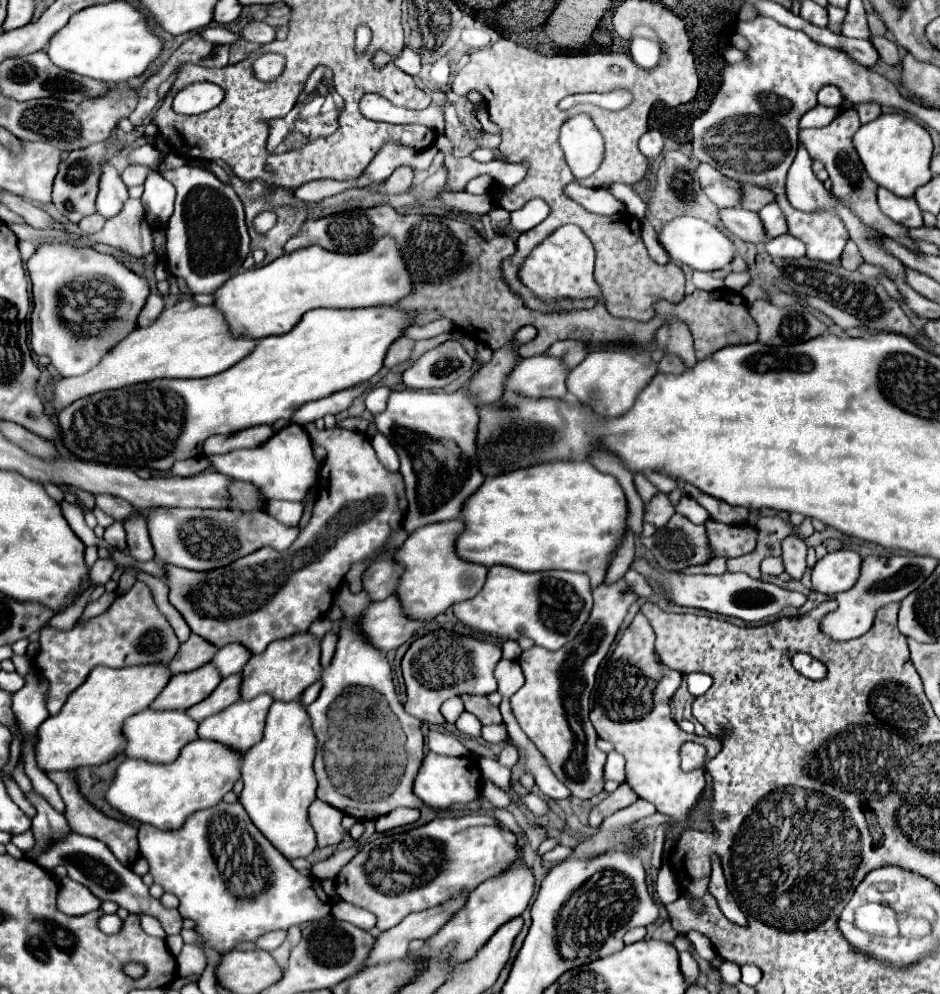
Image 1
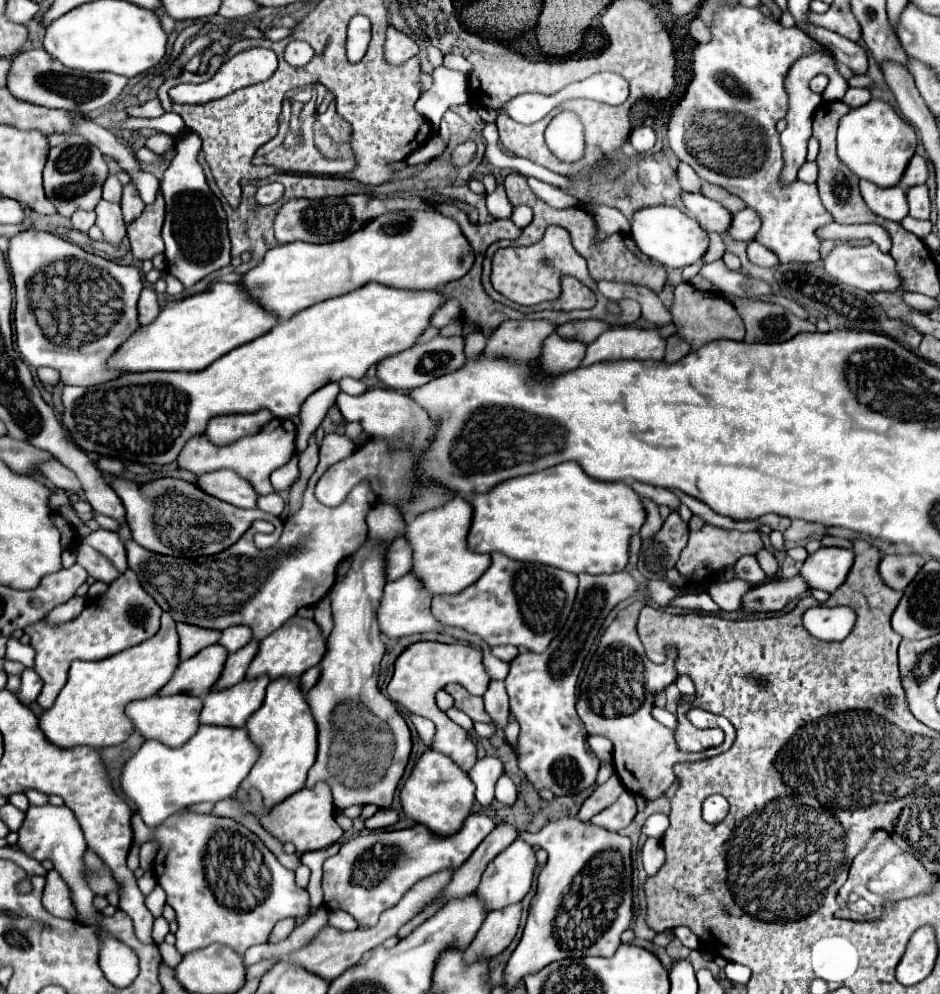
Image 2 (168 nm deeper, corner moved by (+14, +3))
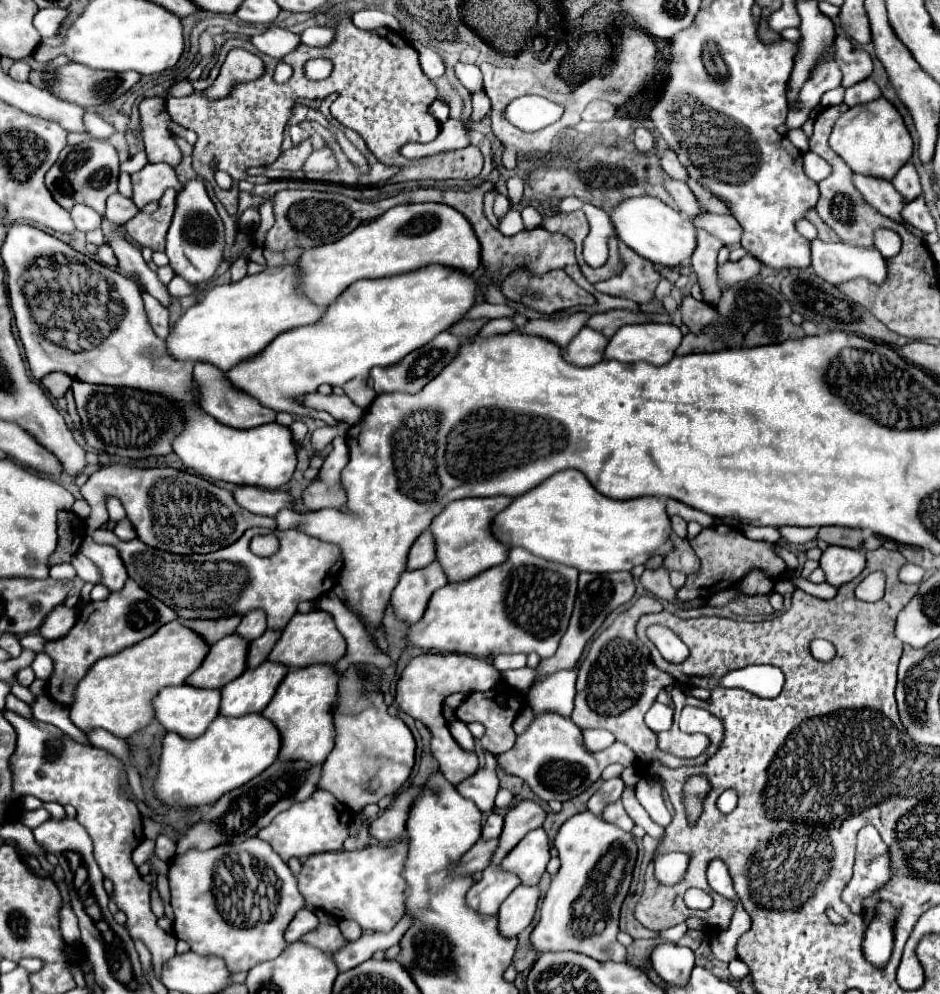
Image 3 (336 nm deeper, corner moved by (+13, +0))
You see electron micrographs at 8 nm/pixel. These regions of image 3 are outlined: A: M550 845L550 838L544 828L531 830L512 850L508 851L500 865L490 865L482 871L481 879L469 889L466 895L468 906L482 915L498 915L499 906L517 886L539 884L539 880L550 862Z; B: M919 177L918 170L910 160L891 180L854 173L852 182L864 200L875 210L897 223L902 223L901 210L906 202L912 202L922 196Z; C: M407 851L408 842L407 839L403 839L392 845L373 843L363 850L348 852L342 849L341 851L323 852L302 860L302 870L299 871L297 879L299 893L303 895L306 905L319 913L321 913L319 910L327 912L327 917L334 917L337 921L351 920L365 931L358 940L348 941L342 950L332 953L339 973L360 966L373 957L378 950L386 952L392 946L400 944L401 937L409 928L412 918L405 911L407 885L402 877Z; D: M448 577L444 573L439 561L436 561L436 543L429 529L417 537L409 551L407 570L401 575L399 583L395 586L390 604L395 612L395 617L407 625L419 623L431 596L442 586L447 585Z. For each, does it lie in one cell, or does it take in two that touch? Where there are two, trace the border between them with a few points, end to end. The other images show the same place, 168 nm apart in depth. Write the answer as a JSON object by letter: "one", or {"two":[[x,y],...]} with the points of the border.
{"A":{"two":[[500,864],[504,869],[514,873],[520,883]]},"B":{"two":[[890,180],[890,183],[905,203]]},"C":{"two":[[405,914],[389,931],[365,932]]},"D":{"two":[[435,561],[433,560],[423,567],[407,570]]}}

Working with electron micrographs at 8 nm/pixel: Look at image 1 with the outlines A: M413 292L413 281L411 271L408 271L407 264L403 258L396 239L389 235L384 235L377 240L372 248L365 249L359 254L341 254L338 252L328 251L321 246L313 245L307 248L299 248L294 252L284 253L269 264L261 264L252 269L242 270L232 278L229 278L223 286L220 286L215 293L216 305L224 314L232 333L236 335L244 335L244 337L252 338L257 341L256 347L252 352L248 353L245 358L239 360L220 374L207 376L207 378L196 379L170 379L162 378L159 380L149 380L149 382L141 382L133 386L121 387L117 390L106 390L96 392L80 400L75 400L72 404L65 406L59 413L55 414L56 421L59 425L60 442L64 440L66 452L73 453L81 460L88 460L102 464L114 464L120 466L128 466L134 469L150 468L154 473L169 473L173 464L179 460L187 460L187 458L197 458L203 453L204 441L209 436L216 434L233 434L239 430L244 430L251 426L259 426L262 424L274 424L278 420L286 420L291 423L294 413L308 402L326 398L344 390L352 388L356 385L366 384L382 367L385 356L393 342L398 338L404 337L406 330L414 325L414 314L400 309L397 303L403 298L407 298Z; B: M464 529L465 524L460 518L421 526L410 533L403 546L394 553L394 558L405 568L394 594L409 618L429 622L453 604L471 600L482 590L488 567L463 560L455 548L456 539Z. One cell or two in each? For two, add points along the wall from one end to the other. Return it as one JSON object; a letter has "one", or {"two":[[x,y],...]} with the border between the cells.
{"A":{"two":[[396,305],[315,307],[307,311],[288,331],[265,335],[256,340]]},"B":"one"}

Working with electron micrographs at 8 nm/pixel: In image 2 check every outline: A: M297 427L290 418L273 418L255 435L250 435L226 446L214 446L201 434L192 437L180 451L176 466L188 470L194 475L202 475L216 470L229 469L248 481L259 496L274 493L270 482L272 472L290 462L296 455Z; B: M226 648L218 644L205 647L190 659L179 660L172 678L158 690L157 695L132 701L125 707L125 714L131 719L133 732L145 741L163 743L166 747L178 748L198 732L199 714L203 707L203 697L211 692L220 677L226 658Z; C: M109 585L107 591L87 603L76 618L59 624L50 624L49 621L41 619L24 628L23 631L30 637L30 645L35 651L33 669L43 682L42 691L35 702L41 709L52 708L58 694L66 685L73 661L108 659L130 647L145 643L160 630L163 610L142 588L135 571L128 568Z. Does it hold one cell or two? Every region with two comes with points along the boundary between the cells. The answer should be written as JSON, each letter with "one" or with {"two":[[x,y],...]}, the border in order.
{"A":"one","B":{"two":[[157,694],[182,693],[200,695],[202,697]]},"C":"one"}

